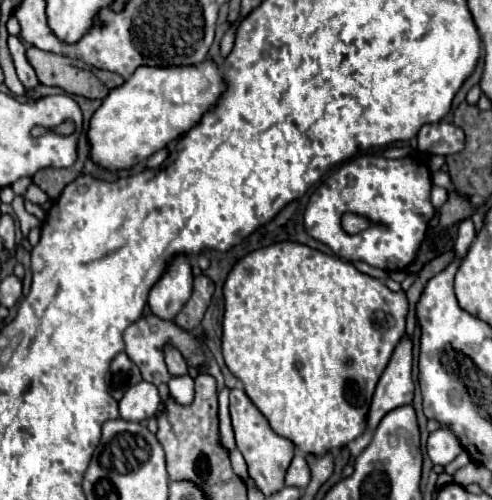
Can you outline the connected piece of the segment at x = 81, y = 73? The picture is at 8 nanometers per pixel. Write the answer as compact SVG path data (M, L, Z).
M29 47L27 61L43 85L61 87L69 95L81 95L87 99L103 99L109 93L107 87L97 81L91 69L85 69L79 61L69 59L67 55Z

